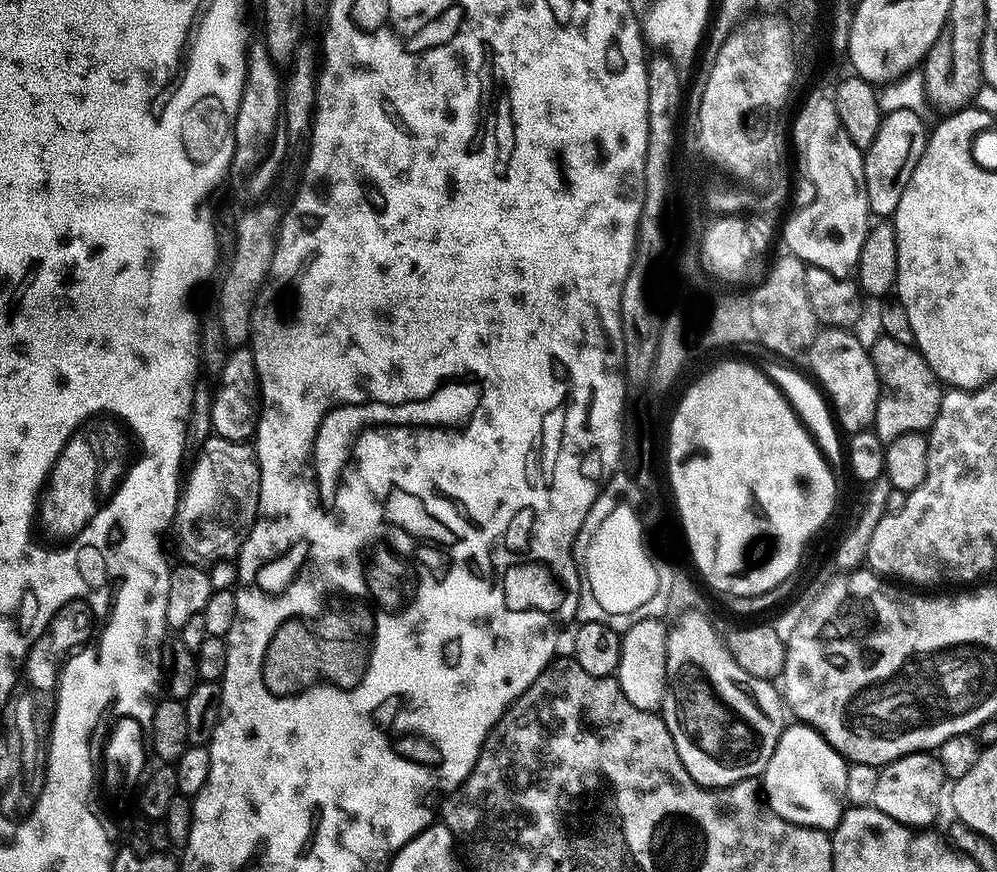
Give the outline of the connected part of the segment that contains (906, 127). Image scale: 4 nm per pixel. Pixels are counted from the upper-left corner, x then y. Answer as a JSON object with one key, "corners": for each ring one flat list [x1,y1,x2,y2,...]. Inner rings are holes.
{"corners":[[914,110,885,111,880,117,874,142,863,149,866,198,869,213,873,217,895,217,902,190,906,190,906,182,910,182,910,174,914,174,914,166,918,166,918,158,922,158,924,148,928,145,928,132,922,117,920,112]]}

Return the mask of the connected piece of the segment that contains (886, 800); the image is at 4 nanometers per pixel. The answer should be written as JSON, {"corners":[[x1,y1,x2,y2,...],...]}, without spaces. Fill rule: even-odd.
{"corners":[[932,752,906,754,894,762,883,765,878,774,871,807,890,814,894,822,902,822,908,828,927,829,940,812,940,791,946,788,946,777,940,765,939,755]]}

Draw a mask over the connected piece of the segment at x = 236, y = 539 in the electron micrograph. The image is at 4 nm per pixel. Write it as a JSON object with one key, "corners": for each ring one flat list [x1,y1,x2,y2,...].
{"corners":[[214,434,200,447,195,456,192,473,189,476,187,473,186,483,182,488,180,503,176,510,174,532,180,535,181,546,192,555,189,557,197,561,228,560,231,556,233,559,239,553,258,514,260,467,256,461,256,449,251,443,242,440,227,440]]}

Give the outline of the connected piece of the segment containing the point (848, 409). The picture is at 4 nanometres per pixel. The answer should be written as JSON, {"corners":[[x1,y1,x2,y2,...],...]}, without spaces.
{"corners":[[829,327,817,331,814,342,808,347,807,360,815,383,822,389,834,413,836,424,848,434,869,431,875,422,882,389,869,349,858,342,855,331]]}

